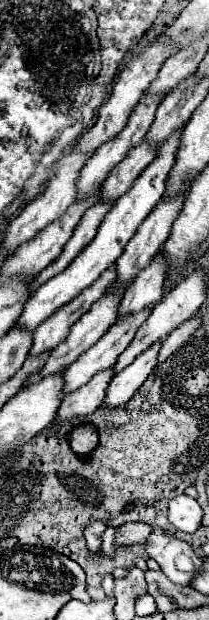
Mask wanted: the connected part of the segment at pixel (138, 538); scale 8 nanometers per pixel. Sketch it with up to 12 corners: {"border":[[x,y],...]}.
{"border":[[125,523],[115,545],[145,545],[151,527]]}

